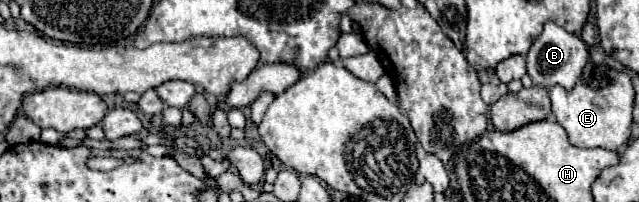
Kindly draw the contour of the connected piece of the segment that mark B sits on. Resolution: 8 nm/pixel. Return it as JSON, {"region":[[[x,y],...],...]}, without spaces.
{"region":[[[546,22],[542,34],[534,40],[530,52],[526,54],[526,68],[528,68],[528,76],[532,78],[532,82],[540,88],[552,88],[552,86],[560,84],[562,88],[572,90],[574,82],[580,78],[588,58],[590,58],[588,46],[576,34],[566,32],[564,28],[560,28],[554,22]]]}

